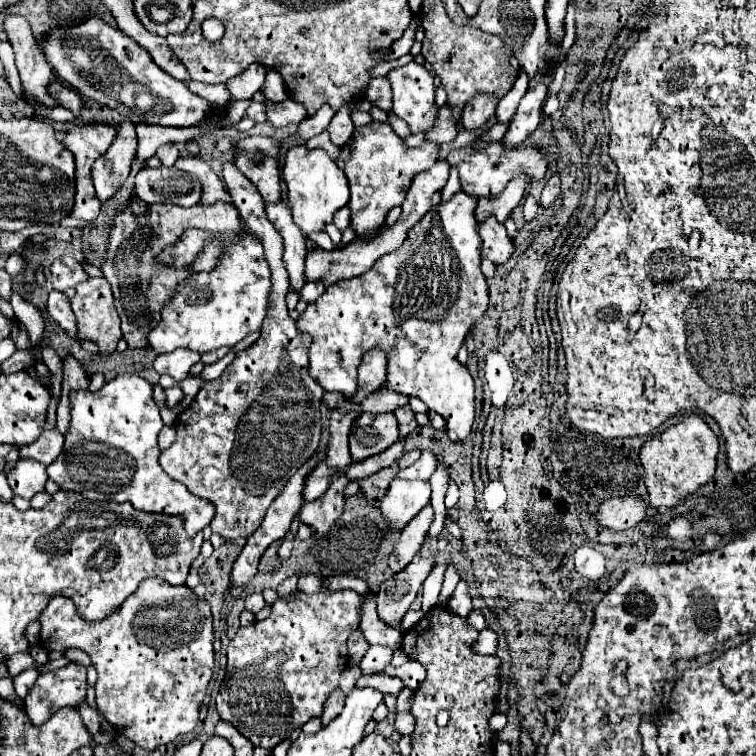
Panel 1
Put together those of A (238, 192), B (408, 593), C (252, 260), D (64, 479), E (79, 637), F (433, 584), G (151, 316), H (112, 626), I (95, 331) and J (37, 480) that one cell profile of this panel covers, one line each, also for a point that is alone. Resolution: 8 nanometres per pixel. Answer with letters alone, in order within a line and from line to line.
A
B
C
D
E H
F
G
I
J

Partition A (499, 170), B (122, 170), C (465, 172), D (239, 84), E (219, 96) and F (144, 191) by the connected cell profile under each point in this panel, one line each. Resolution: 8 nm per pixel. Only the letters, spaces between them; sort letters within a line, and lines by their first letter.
A C
B
D
E
F

